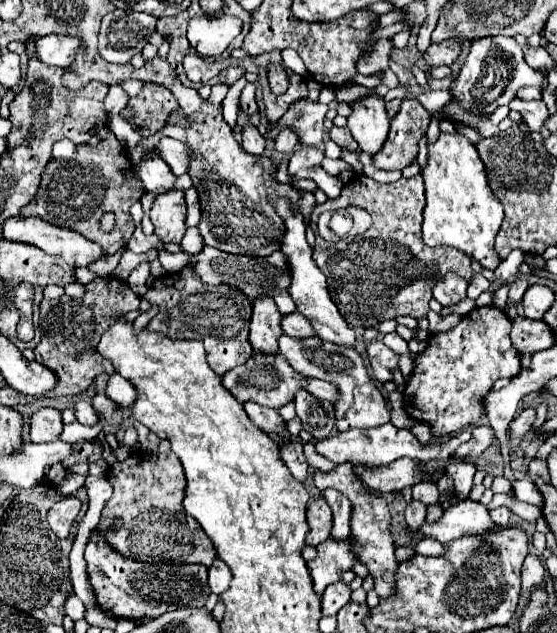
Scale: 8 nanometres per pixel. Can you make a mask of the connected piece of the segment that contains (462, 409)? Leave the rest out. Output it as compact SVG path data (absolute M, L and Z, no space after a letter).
M476 307L448 333L432 335L428 349L418 355L414 373L404 389L404 409L410 417L428 423L436 437L460 433L478 423L482 397L500 377L520 373L520 353L510 341L510 319L498 307Z

